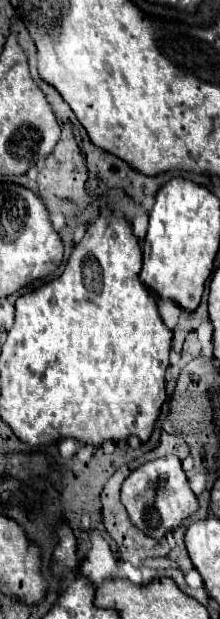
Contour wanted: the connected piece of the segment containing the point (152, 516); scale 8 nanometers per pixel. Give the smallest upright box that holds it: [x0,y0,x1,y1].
[120,456,198,540]

